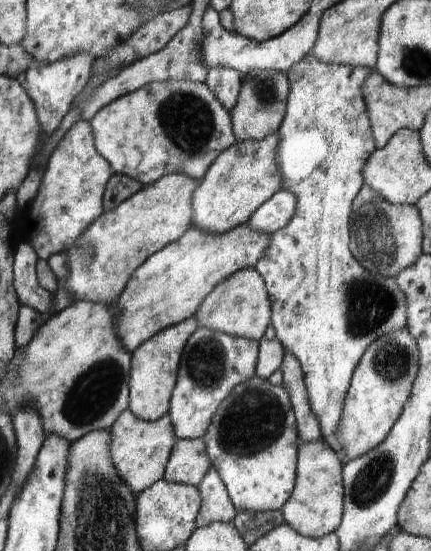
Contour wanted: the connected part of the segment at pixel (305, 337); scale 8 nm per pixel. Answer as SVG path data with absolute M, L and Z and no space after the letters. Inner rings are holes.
M309 54L286 73L289 97L284 120L277 132L276 163L282 179L280 187L294 195L296 209L286 226L270 235L264 255L254 265L266 285L272 305L271 325L276 338L285 351L298 359L304 373L310 407L318 417L323 440L332 447L340 462L346 453L336 439L336 425L340 423L351 377L362 355L382 335L408 327L406 297L395 279L370 275L349 251L352 203L364 186L362 167L376 150L362 97L362 83L373 71L368 67L322 63Z

